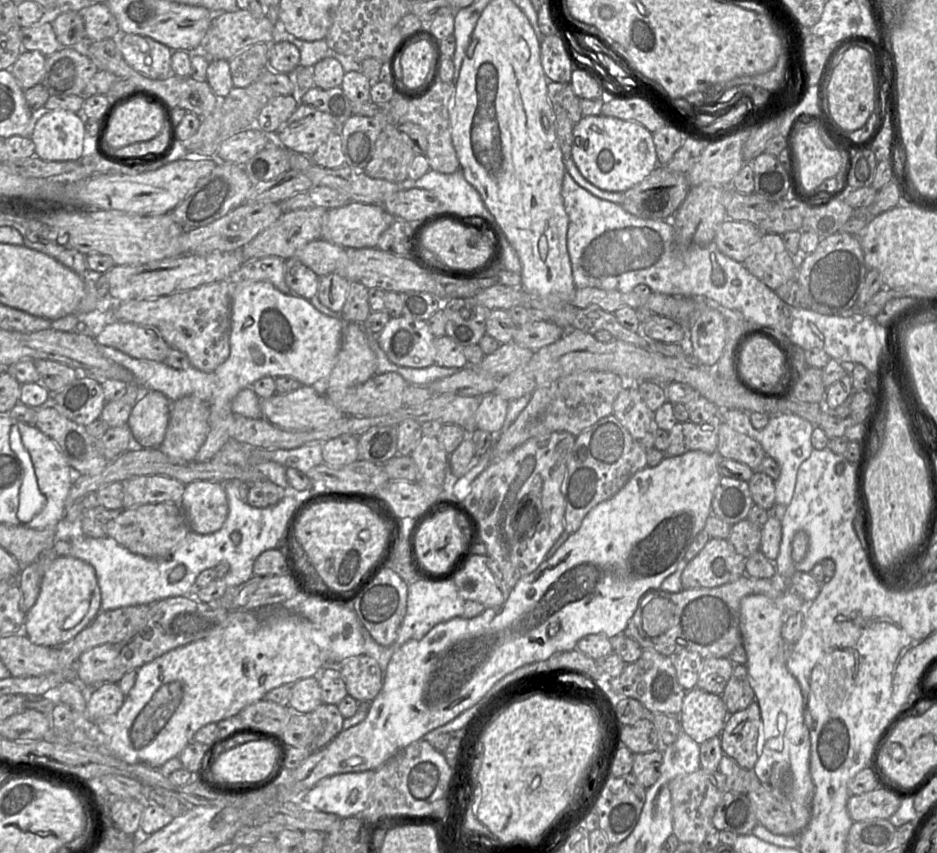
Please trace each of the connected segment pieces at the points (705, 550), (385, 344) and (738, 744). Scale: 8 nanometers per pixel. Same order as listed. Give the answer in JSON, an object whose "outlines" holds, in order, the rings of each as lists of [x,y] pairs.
{"outlines":[[[[710,538],[682,572],[683,589],[713,588],[746,575],[745,561],[728,539]]],[[[391,318],[377,335],[380,348],[398,366],[426,368],[435,364],[435,337],[426,321]]],[[[757,701],[751,702],[744,710],[730,714],[720,733],[723,753],[740,767],[752,770],[761,753],[757,744],[760,727],[761,716]]]]}

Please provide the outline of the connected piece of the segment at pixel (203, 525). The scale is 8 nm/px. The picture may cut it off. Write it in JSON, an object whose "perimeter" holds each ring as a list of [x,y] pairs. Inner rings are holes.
{"perimeter":[[[197,480],[185,485],[179,503],[192,532],[207,535],[218,531],[228,516],[224,484]]]}

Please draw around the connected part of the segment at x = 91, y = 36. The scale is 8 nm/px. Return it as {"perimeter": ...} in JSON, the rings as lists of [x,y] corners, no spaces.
{"perimeter":[[[92,3],[81,9],[79,14],[84,20],[88,41],[101,41],[113,37],[119,39],[120,28],[106,3]]]}

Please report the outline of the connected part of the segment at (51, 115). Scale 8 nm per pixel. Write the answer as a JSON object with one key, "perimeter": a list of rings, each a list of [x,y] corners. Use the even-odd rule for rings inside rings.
{"perimeter":[[[47,111],[37,120],[31,136],[35,156],[46,161],[77,161],[83,157],[85,135],[78,113]]]}

